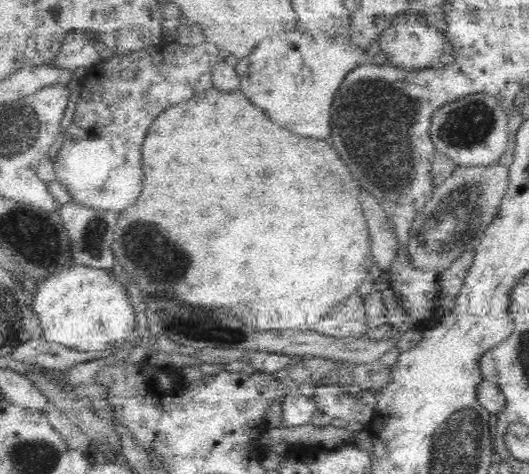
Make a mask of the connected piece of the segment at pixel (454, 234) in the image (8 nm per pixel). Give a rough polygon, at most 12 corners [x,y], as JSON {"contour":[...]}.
{"contour":[[509,166],[456,167],[411,223],[408,259],[442,272],[496,217]]}

